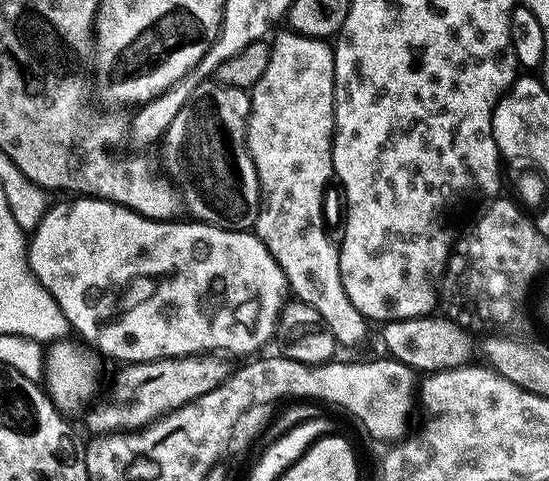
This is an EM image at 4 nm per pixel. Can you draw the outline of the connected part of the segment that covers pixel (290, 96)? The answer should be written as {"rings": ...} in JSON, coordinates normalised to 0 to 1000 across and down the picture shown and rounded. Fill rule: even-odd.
{"rings":[[[517,62],[494,91],[490,137],[483,154],[454,191],[457,235],[450,247],[450,301],[472,364],[475,430],[461,476],[472,501],[512,553],[532,617],[546,632],[559,632],[585,653],[588,674],[605,690],[612,717],[647,723],[668,699],[672,667],[636,628],[628,595],[621,595],[617,518],[603,501],[588,468],[588,405],[596,380],[605,380],[607,295],[610,293],[610,110],[594,81],[546,75],[543,67]]]}

